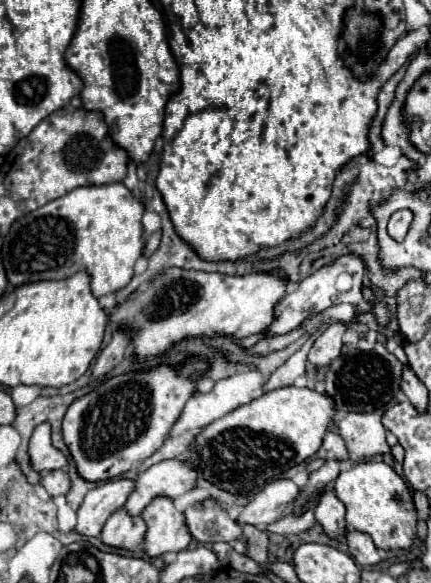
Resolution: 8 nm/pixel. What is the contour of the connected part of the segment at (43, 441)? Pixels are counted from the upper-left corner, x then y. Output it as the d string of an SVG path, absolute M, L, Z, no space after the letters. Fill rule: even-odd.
M39 424L29 440L29 462L37 472L67 468L67 456L51 444L51 426Z

